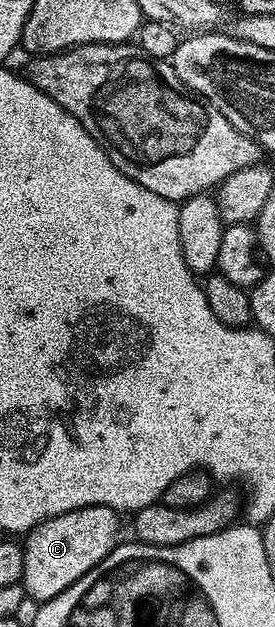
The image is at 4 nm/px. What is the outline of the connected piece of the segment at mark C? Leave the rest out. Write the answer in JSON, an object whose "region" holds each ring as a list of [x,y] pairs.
{"region":[[[84,506],[40,522],[35,529],[28,531],[23,542],[25,551],[20,581],[26,595],[39,603],[46,602],[71,588],[79,576],[91,572],[91,568],[102,562],[119,544],[117,529],[121,522],[117,518],[120,518],[118,511],[106,506]]]}

